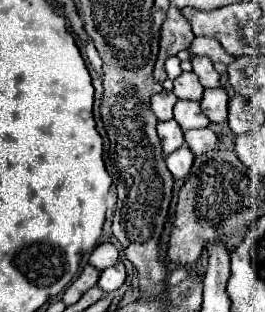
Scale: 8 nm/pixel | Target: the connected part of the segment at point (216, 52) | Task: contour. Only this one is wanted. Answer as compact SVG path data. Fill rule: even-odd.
M197 37L197 41L193 41L193 47L189 47L191 55L207 55L211 61L223 61L223 63L231 63L235 61L233 55L229 55L215 39L209 37Z

